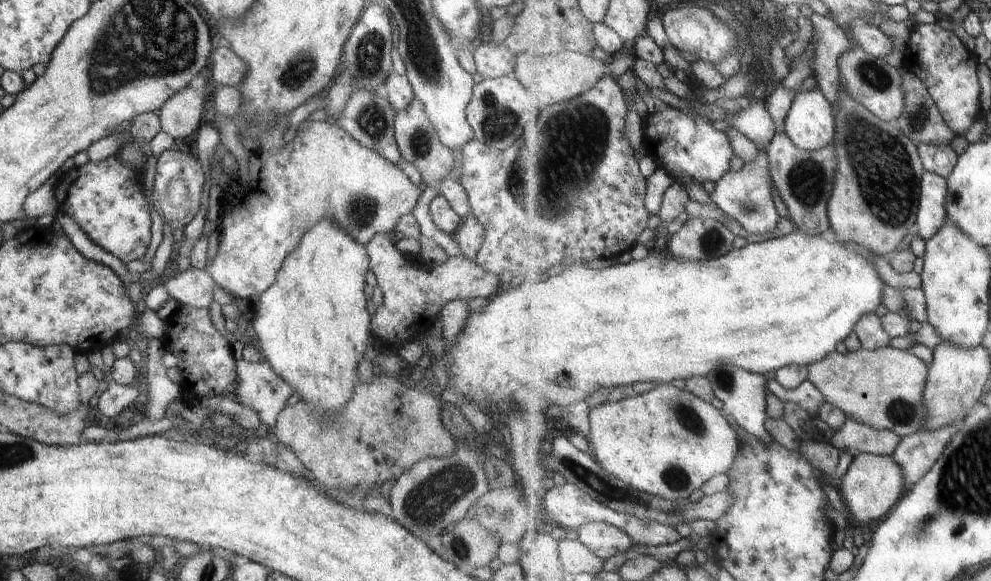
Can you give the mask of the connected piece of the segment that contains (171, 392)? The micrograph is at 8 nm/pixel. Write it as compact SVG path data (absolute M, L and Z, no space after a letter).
M150 337L147 344L146 379L148 389L145 392L145 404L149 420L160 420L164 417L166 407L173 400L183 398L181 385L174 384L168 378L164 365L164 356L168 353L163 340Z

